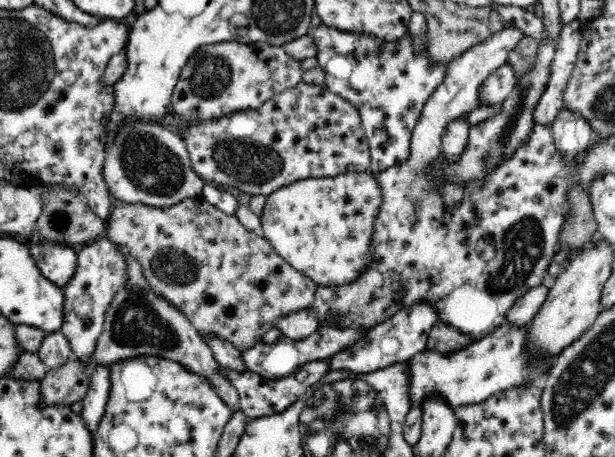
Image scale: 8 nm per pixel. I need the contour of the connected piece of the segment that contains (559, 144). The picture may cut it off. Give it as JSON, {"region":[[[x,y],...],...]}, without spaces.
{"region":[[[566,109],[557,115],[551,128],[554,146],[564,158],[581,155],[592,143],[589,124]]]}

